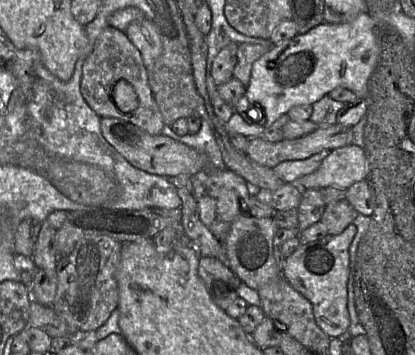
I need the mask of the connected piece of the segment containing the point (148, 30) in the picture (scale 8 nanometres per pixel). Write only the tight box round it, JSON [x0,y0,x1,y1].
[126,18,163,70]

